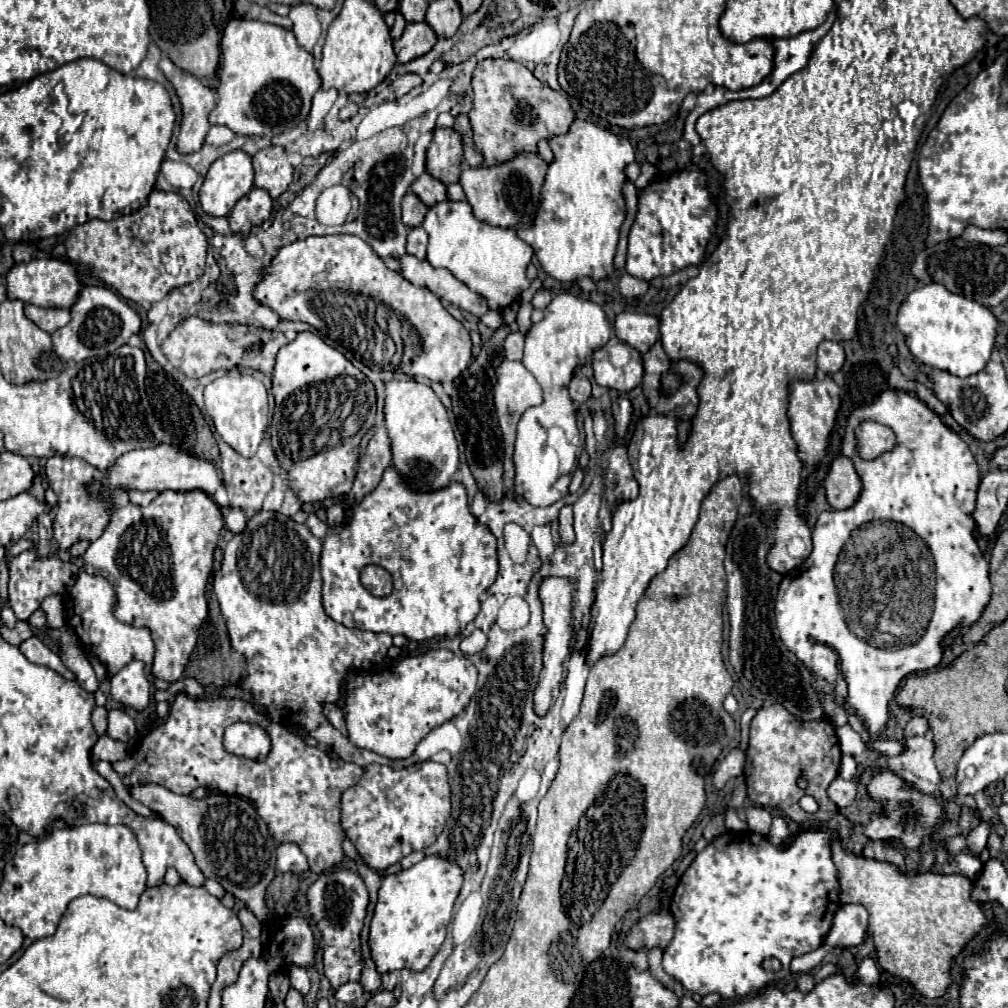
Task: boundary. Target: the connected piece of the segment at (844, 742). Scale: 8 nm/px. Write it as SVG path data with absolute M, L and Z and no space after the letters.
M844 725L840 729L836 729L836 735L838 735L838 741L840 741L840 747L842 747L842 753L847 755L853 755L854 751L850 749L858 749L859 743L864 743L862 737L850 727L850 725Z

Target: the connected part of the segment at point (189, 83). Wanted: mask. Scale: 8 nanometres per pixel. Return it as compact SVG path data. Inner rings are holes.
M162 57L160 69L166 75L166 79L174 85L184 109L182 129L178 137L178 151L196 153L200 151L208 135L210 129L208 115L216 105L216 95L210 87L204 87L204 83L198 77L178 69L168 57Z

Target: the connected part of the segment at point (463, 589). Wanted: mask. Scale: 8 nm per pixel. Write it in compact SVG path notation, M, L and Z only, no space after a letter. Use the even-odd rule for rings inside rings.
M390 465L382 475L380 485L360 501L358 511L352 511L352 517L342 523L338 531L324 537L320 573L324 611L340 625L374 633L404 635L412 641L456 637L470 621L474 621L480 611L480 593L484 593L496 579L496 537L470 513L462 483L450 481L444 489L416 493L414 489L408 489L406 481L396 473L396 467ZM366 565L380 565L392 575L394 587L388 597L374 597L360 583L360 571Z

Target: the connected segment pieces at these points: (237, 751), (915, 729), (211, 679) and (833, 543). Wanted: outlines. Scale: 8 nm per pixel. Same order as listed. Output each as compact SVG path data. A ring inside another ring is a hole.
M234 723L224 733L224 747L228 753L262 761L270 753L270 735L256 723Z
M914 715L914 717L906 723L906 727L904 727L904 735L906 735L906 737L924 735L926 731L928 731L928 721L926 721L924 717L918 717L918 715Z
M208 597L208 621L204 621L204 625L200 627L198 645L196 645L194 653L190 655L184 677L192 677L204 687L208 687L208 685L222 687L226 681L234 683L234 681L238 681L238 677L242 677L240 661L242 661L242 657L236 651L232 651L228 631L226 631L226 621L224 621L224 617L220 613L218 601L214 597Z
M886 389L876 401L868 403L866 407L856 407L850 417L848 417L848 425L846 425L846 431L844 431L844 439L842 439L842 453L854 461L854 467L856 467L856 473L860 475L862 479L862 491L860 491L860 497L858 501L844 509L844 511L824 511L818 521L816 521L816 527L812 531L812 543L814 543L814 549L810 553L810 557L800 565L800 569L796 571L798 575L784 575L782 583L780 583L780 591L778 591L778 597L775 601L775 619L776 626L778 627L779 636L781 641L814 673L814 675L820 675L824 677L828 683L836 683L838 677L840 677L840 671L838 671L838 659L840 659L840 669L842 673L846 675L846 683L848 683L848 701L850 701L850 707L860 715L864 717L866 721L866 729L870 733L884 733L886 731L886 721L888 721L888 701L894 697L896 693L896 687L898 683L910 675L910 673L916 673L916 671L928 671L932 667L936 667L942 659L942 649L940 649L940 641L944 639L944 635L948 634L948 631L956 629L956 627L962 627L962 625L972 625L974 621L978 621L980 613L984 611L986 603L990 601L990 579L988 579L988 561L985 559L983 553L979 549L976 539L974 539L974 507L976 507L976 489L978 489L978 483L980 483L980 473L978 473L978 465L976 465L976 459L974 455L970 453L966 441L954 431L950 429L940 415L936 415L932 409L928 409L928 405L924 401L920 401L914 393L910 391L900 391L900 389ZM866 419L872 419L872 421L878 421L878 423L884 423L888 425L894 433L896 433L896 449L890 451L890 453L884 453L880 455L878 459L874 461L862 461L858 455L856 455L856 449L854 449L854 427L860 423L860 421L866 421Z

